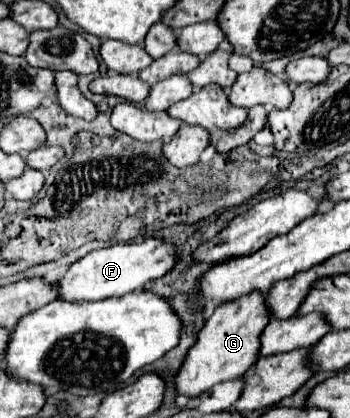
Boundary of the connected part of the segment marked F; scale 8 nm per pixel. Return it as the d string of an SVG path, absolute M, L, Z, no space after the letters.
M145 238L135 244L113 244L109 248L93 250L79 262L75 262L61 282L55 284L61 300L103 300L111 296L123 296L127 292L143 288L149 280L157 280L173 270L177 264L177 246L163 238Z

